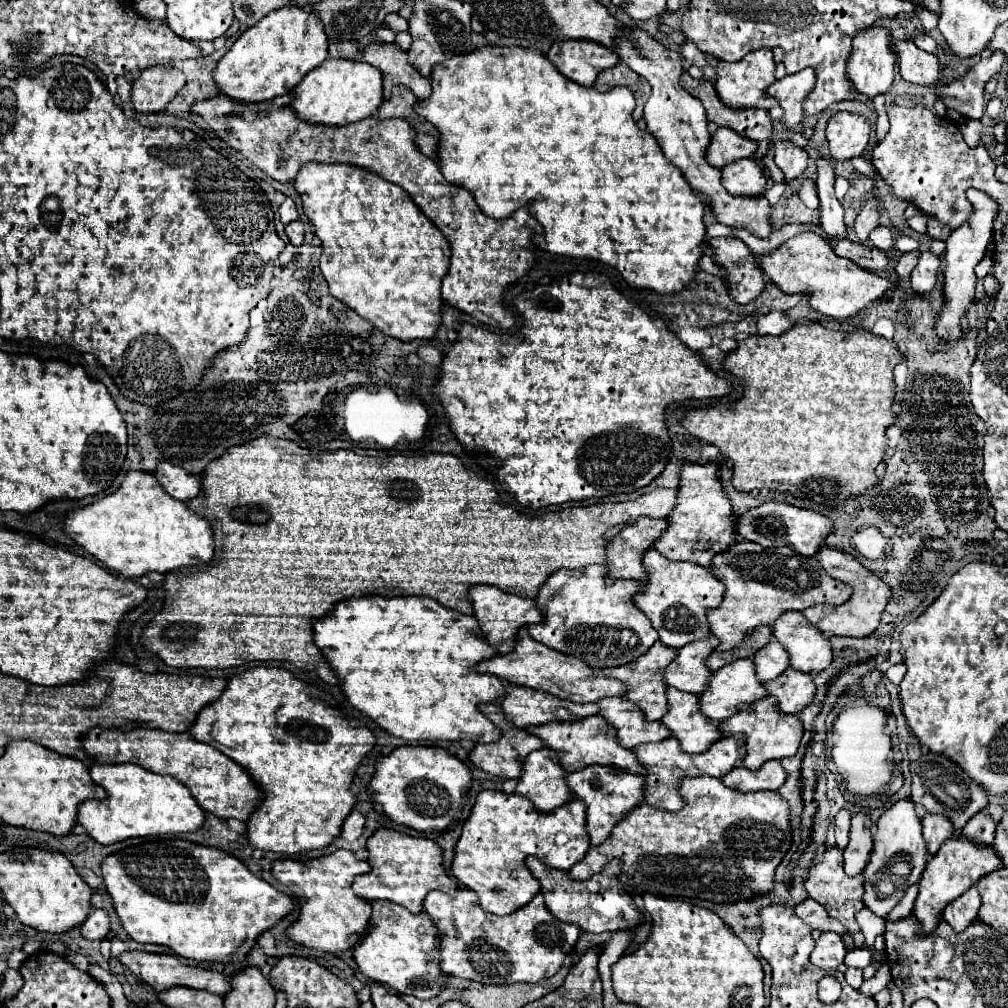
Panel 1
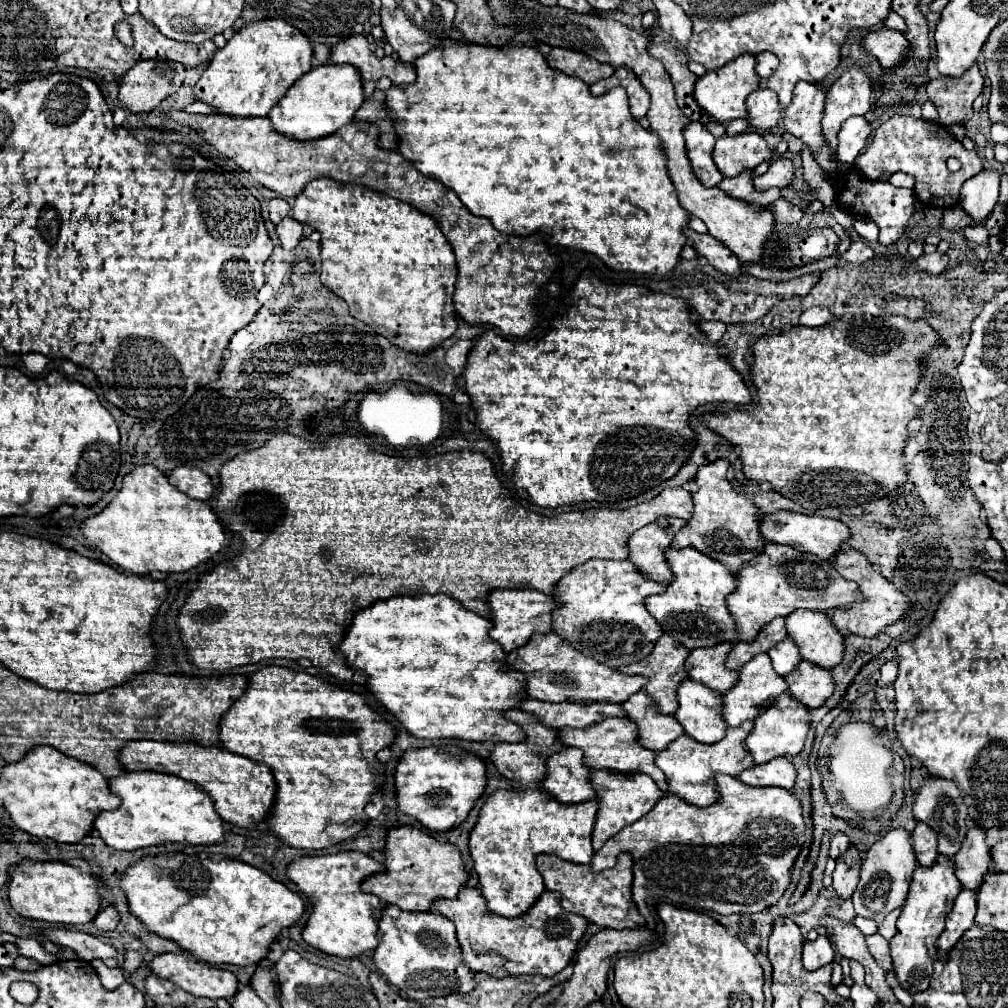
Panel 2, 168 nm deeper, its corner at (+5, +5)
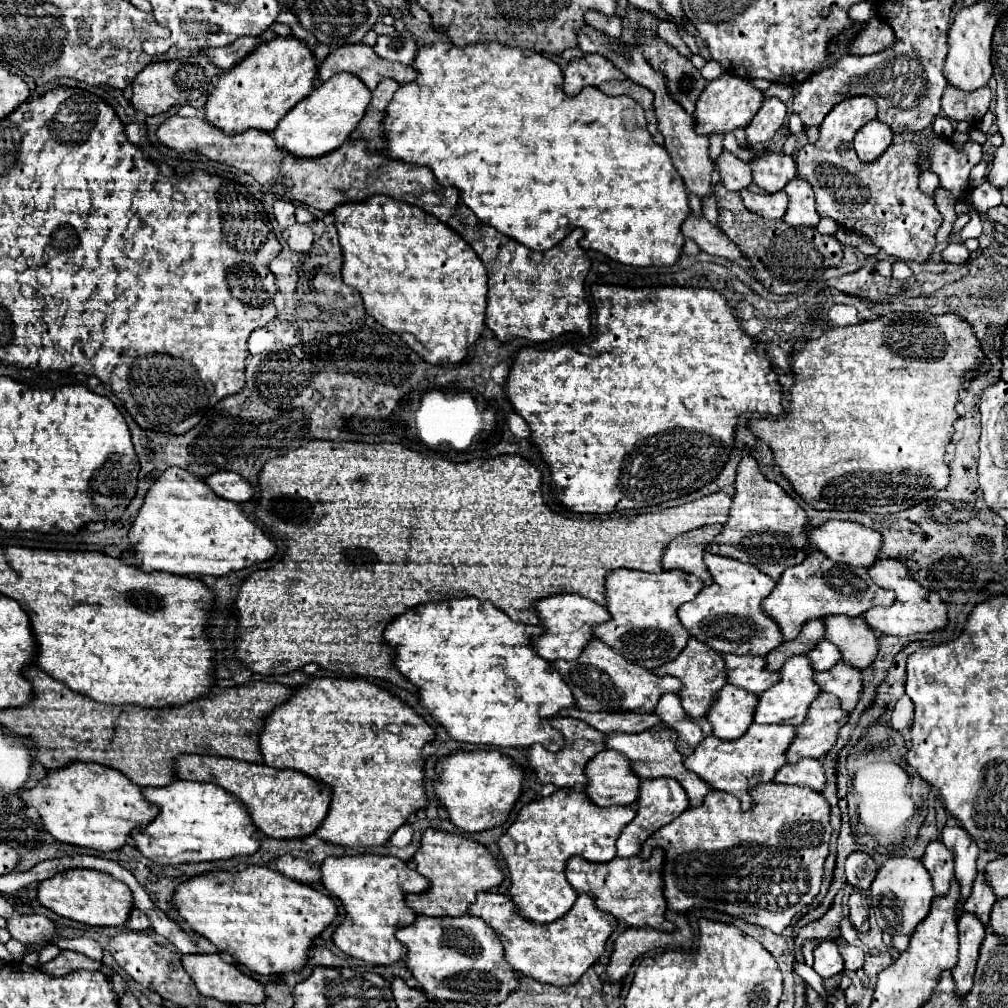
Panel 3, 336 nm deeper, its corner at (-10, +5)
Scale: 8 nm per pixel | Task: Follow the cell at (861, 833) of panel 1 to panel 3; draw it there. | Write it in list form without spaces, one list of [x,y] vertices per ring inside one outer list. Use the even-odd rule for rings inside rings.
[[[855,889],[849,897],[849,921],[857,931],[867,931],[869,923],[869,905],[867,905],[867,891]]]

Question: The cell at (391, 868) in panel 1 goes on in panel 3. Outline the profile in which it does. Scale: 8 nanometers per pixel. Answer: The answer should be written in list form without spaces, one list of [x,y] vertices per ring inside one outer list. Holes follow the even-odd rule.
[[[427,829],[421,837],[419,851],[413,855],[413,861],[417,865],[417,871],[429,881],[427,891],[405,895],[407,905],[417,915],[459,917],[467,913],[469,903],[475,901],[475,895],[479,891],[489,891],[503,881],[503,873],[491,853],[481,843],[455,833]]]

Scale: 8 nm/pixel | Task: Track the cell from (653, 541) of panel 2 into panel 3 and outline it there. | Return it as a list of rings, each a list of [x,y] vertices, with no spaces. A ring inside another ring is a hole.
[[[703,525],[699,529],[687,531],[683,535],[677,535],[661,555],[663,569],[681,569],[685,573],[691,573],[699,577],[705,585],[711,583],[711,575],[707,575],[707,567],[703,565],[703,549],[715,533],[719,533],[721,527],[715,525]]]

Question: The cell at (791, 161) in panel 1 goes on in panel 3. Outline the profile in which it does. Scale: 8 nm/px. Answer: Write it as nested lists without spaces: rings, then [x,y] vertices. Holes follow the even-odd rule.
[[[797,177],[793,181],[789,181],[783,189],[789,195],[789,207],[785,213],[785,223],[797,227],[797,225],[807,225],[813,227],[819,221],[819,213],[817,213],[817,203],[815,203],[815,195],[813,195],[813,187]]]

